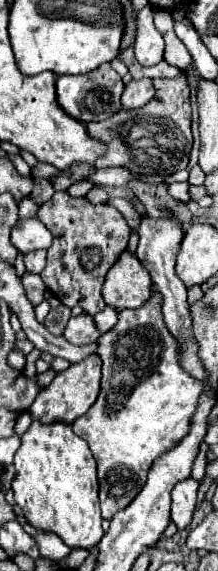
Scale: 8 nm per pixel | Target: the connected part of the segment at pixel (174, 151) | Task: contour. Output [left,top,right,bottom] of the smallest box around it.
[87,73,193,175]

